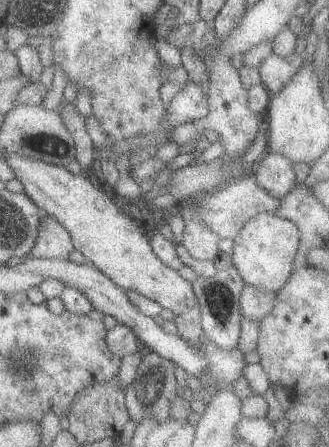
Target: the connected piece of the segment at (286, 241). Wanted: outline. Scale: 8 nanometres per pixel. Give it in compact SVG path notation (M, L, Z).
M261 212L251 216L241 230L237 232L233 241L231 263L237 270L243 284L261 288L266 292L277 293L289 279L289 272L293 270L298 248L298 231L291 220L280 218L269 212Z

